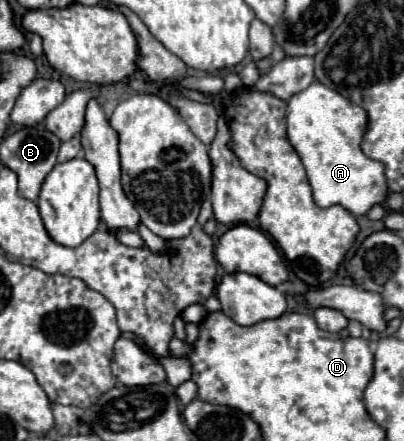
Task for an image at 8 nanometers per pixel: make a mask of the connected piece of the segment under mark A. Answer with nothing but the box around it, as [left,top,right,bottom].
[286,81,386,215]

